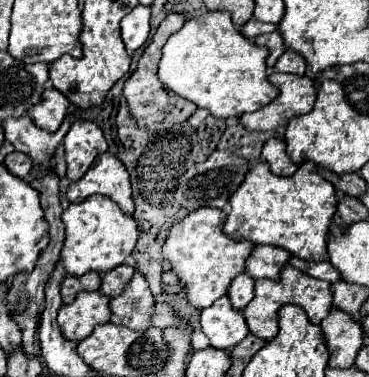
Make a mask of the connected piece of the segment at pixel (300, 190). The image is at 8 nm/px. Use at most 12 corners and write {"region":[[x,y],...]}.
{"region":[[304,163],[250,169],[224,233],[260,244],[246,273],[324,261],[336,189]]}

